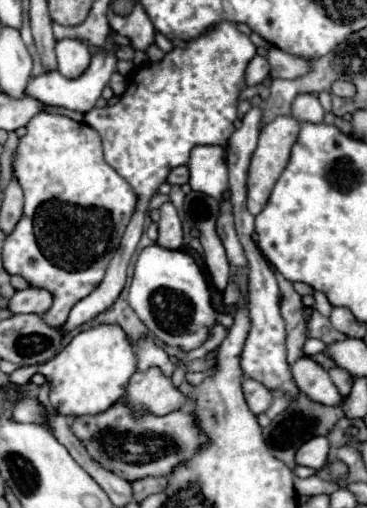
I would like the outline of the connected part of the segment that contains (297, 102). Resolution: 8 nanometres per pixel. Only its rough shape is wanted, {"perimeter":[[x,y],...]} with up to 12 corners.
{"perimeter":[[304,93],[294,99],[292,115],[302,123],[322,123],[318,97]]}

